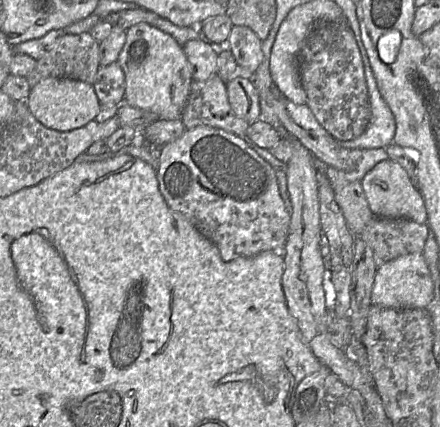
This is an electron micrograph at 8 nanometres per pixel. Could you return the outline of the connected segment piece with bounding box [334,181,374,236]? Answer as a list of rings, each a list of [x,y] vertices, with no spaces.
[[[351,182],[340,190],[334,190],[335,201],[345,219],[347,228],[358,236],[373,218],[361,182]]]

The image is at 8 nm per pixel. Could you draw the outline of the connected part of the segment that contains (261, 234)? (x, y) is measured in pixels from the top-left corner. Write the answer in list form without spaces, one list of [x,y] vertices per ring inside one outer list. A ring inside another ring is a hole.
[[[200,125],[185,129],[184,133],[174,141],[159,148],[159,168],[157,180],[159,190],[165,202],[173,211],[184,215],[190,223],[207,239],[214,243],[220,251],[223,261],[229,262],[238,257],[252,257],[264,251],[280,251],[284,246],[290,225],[290,202],[285,203],[280,196],[276,174],[271,165],[259,156],[245,138],[218,128]]]

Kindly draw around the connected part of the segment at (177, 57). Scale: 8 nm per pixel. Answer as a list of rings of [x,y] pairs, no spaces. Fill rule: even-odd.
[[[138,23],[126,30],[126,40],[117,60],[125,76],[124,103],[130,107],[156,113],[159,120],[176,120],[181,117],[192,82],[191,66],[182,46],[169,34],[147,23]]]

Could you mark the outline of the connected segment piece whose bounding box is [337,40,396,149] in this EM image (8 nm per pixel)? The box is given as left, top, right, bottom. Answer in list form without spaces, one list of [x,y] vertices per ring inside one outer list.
[[[356,41],[364,66],[365,80],[371,107],[371,118],[365,132],[361,136],[354,140],[337,141],[337,143],[346,149],[386,148],[393,143],[396,130],[395,119],[378,90],[366,51],[364,51],[361,41]]]

